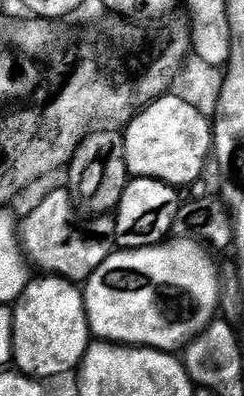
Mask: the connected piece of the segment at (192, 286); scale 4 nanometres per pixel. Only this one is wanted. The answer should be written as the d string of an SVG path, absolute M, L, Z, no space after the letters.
M168 239L144 249L112 251L105 263L101 263L101 267L97 267L97 271L93 271L93 275L87 278L83 289L87 322L91 324L92 334L101 341L132 347L182 350L217 317L221 273L217 265L215 269L215 261L210 255L200 242L190 239Z

